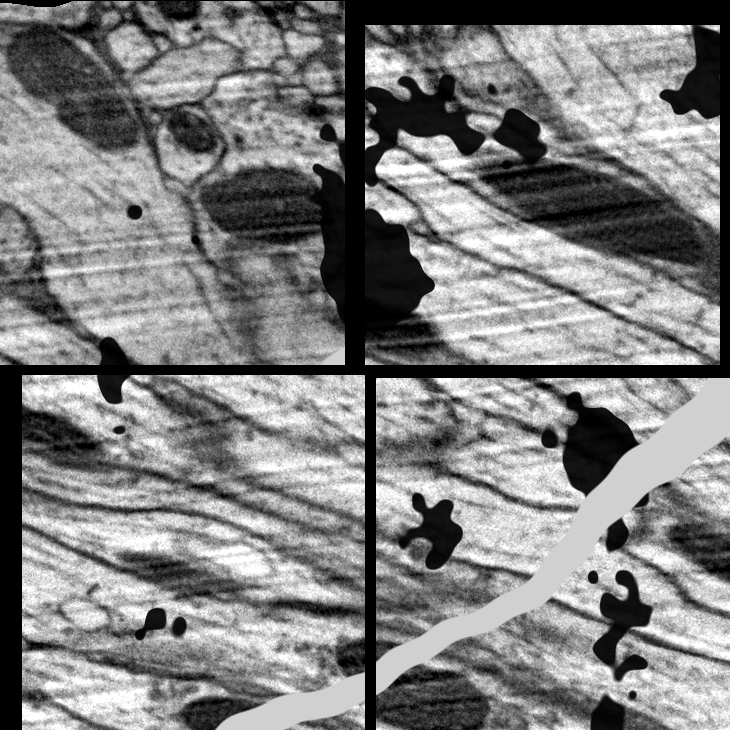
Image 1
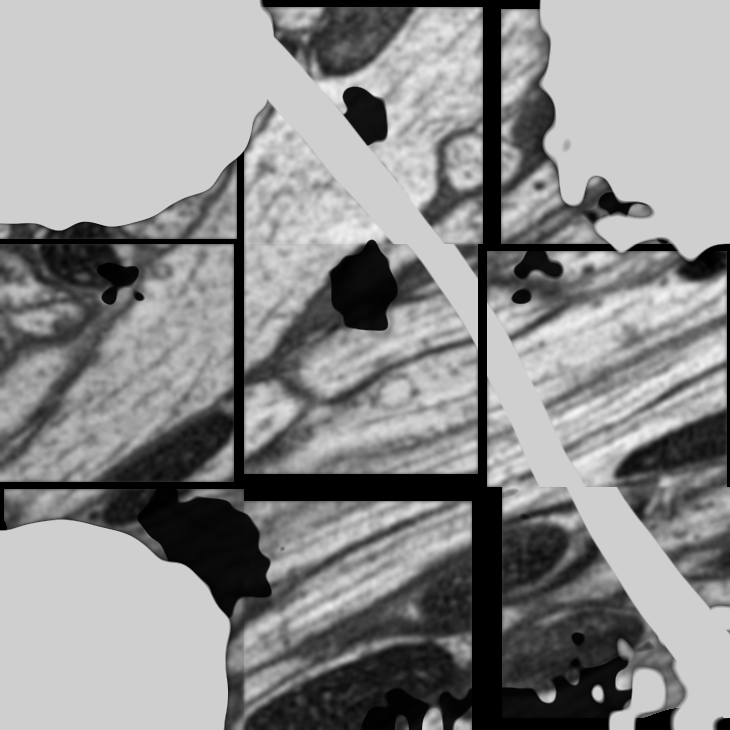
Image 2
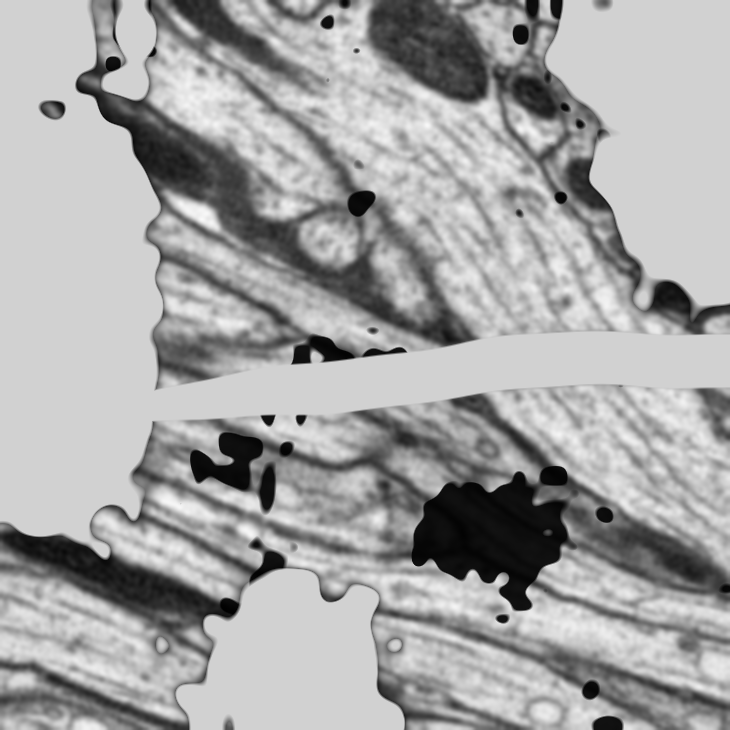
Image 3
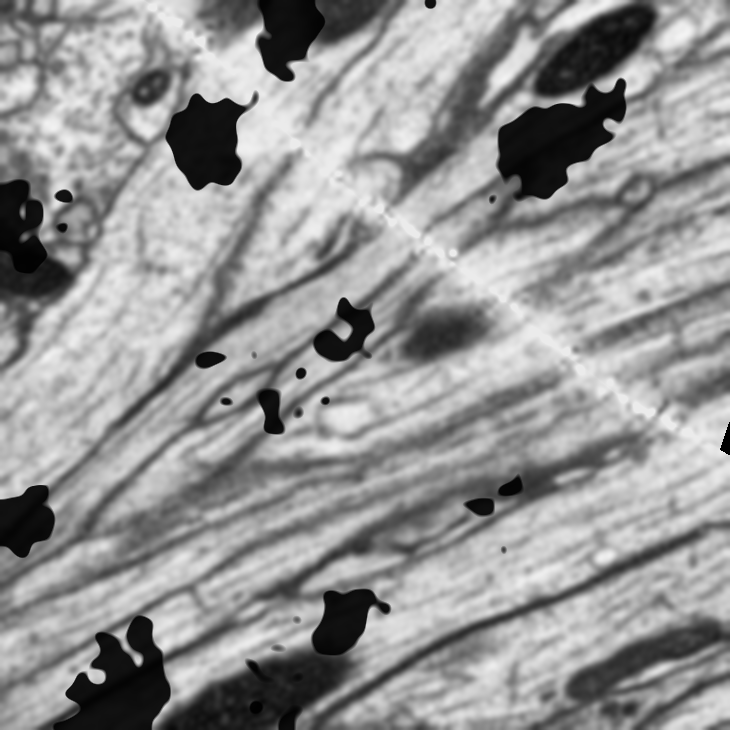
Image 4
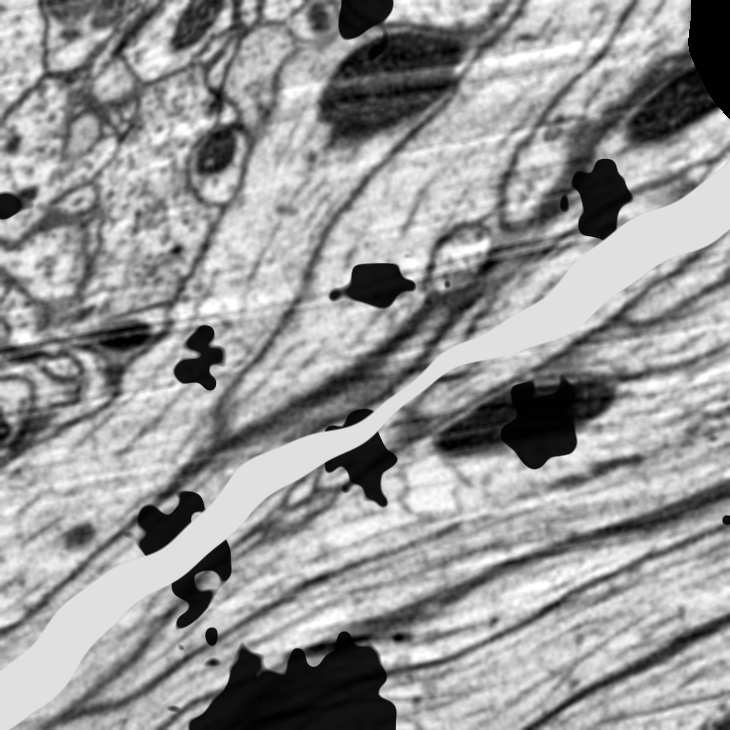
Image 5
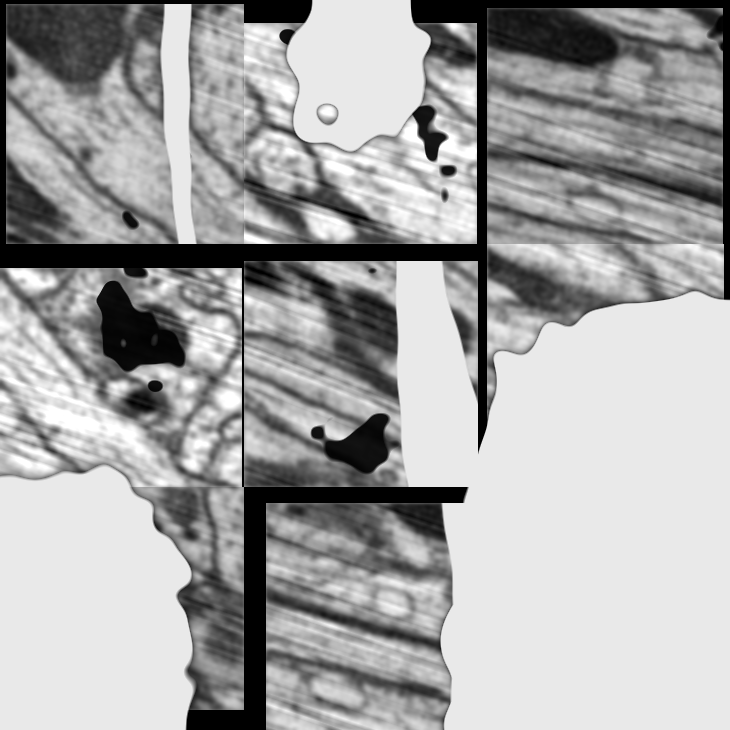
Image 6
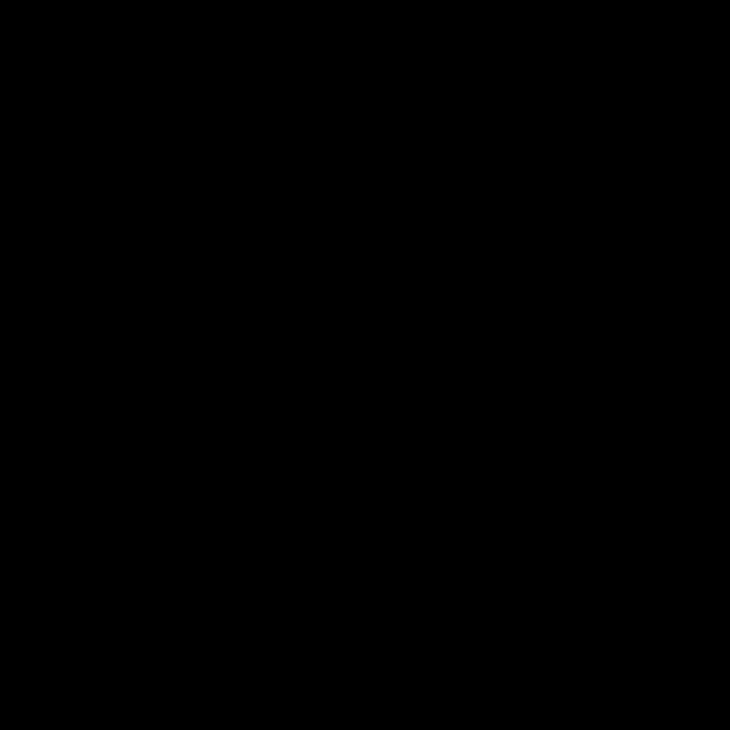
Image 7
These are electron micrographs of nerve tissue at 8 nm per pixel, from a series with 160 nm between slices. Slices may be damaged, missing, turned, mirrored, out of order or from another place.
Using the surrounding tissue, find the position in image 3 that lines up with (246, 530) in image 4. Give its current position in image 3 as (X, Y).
(497, 634)

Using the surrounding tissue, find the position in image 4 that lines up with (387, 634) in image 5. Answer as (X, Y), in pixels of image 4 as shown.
(299, 557)

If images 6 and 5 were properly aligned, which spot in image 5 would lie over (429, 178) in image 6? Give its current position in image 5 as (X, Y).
(342, 320)

